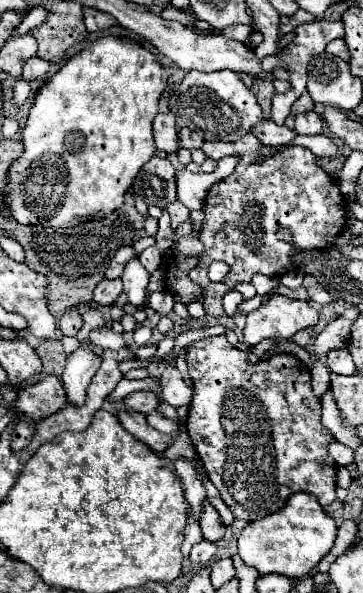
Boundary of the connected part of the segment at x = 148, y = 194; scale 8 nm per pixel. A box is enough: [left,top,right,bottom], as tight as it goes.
[132,155,176,209]

